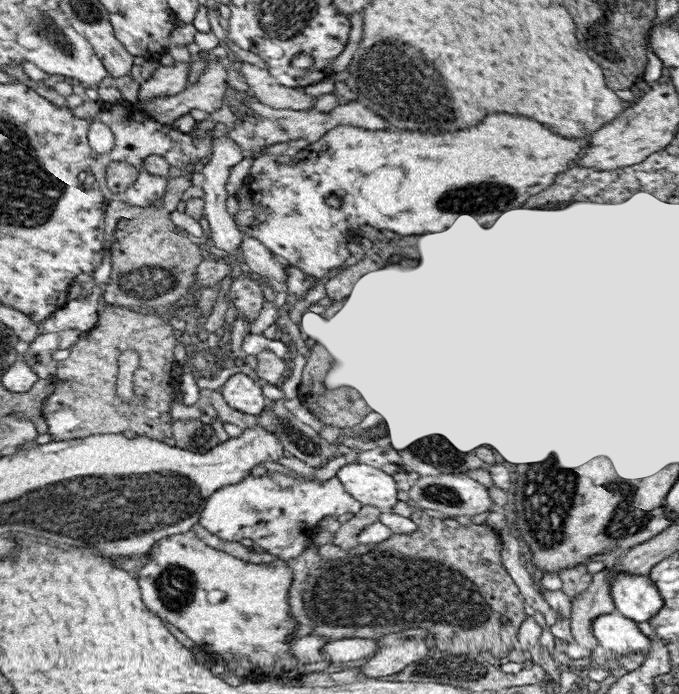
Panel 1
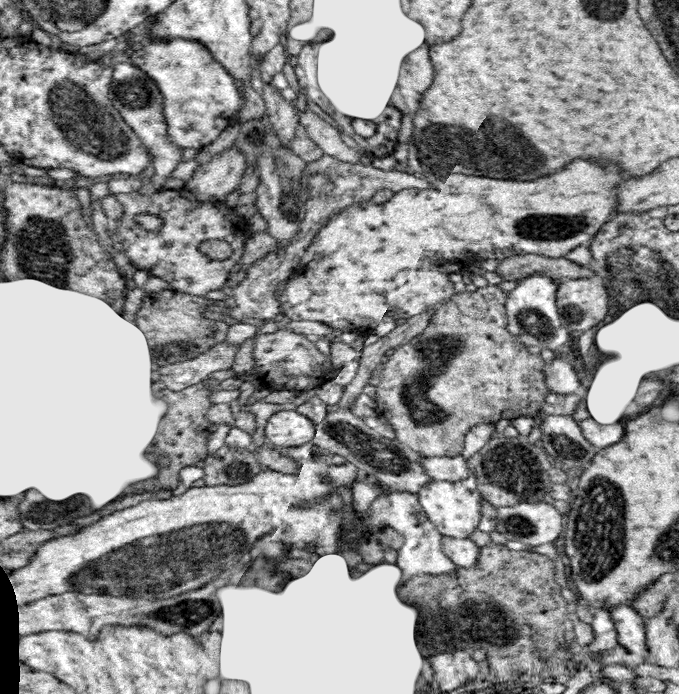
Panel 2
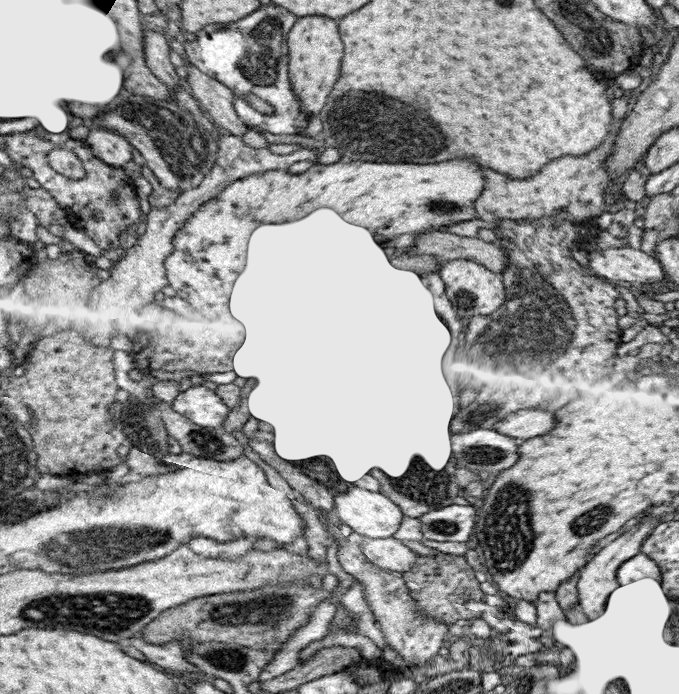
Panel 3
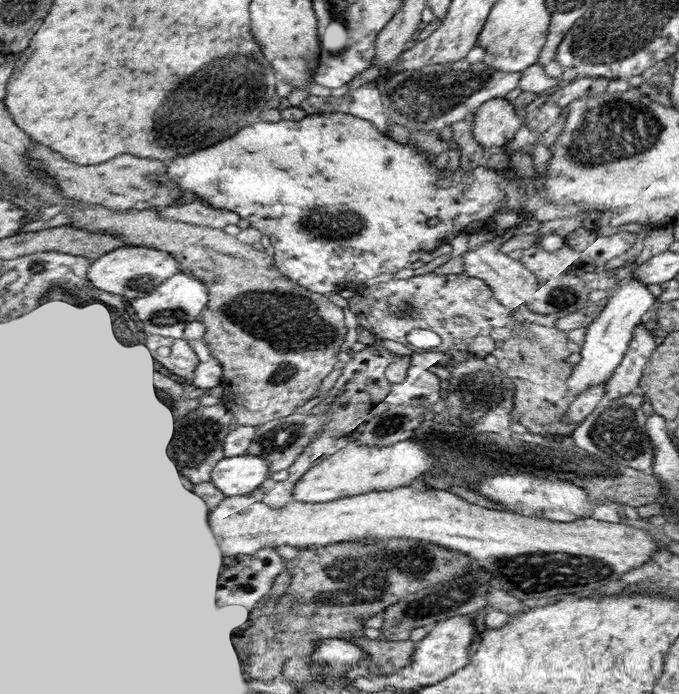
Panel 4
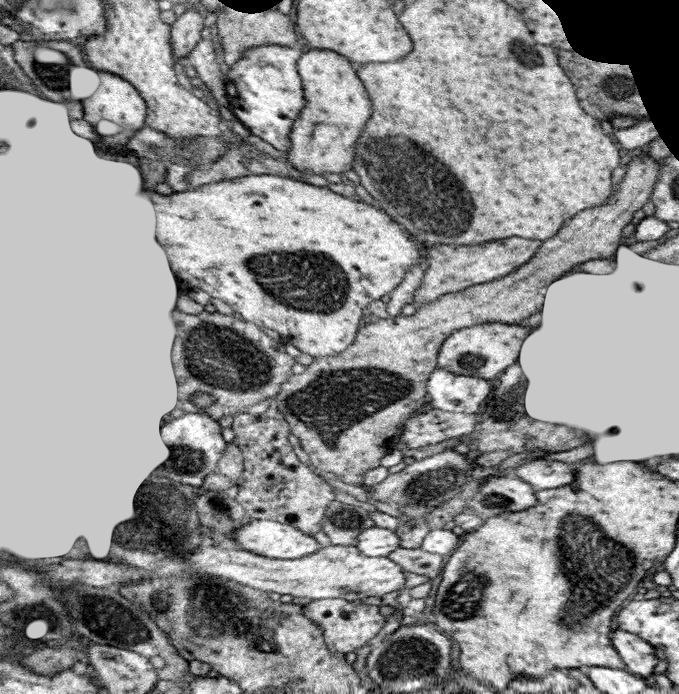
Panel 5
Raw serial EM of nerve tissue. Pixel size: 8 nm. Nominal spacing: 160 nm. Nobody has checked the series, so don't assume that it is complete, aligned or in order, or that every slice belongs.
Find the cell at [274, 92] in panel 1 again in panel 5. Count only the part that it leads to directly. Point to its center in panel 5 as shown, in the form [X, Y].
[202, 58]

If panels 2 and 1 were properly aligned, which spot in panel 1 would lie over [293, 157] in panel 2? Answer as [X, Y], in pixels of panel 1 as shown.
[223, 91]

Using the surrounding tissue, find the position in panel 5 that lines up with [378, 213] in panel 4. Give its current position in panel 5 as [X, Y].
[247, 257]

